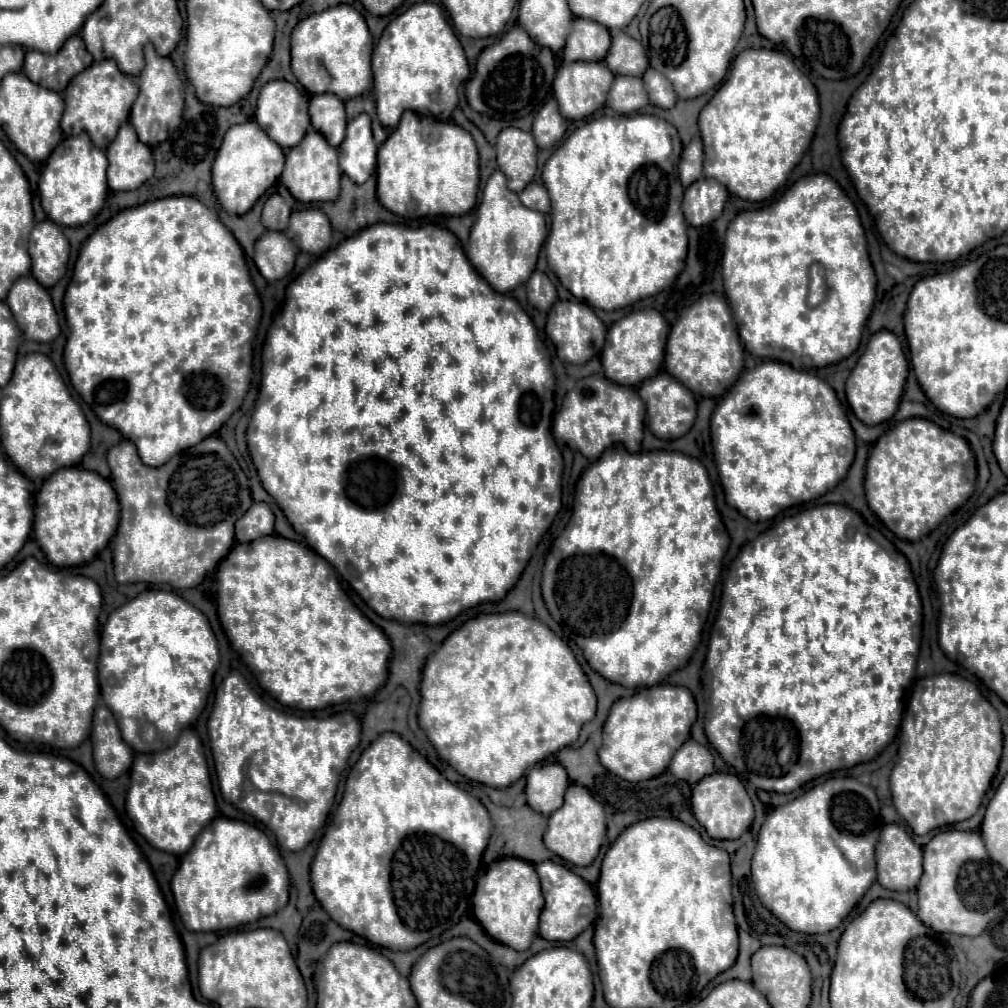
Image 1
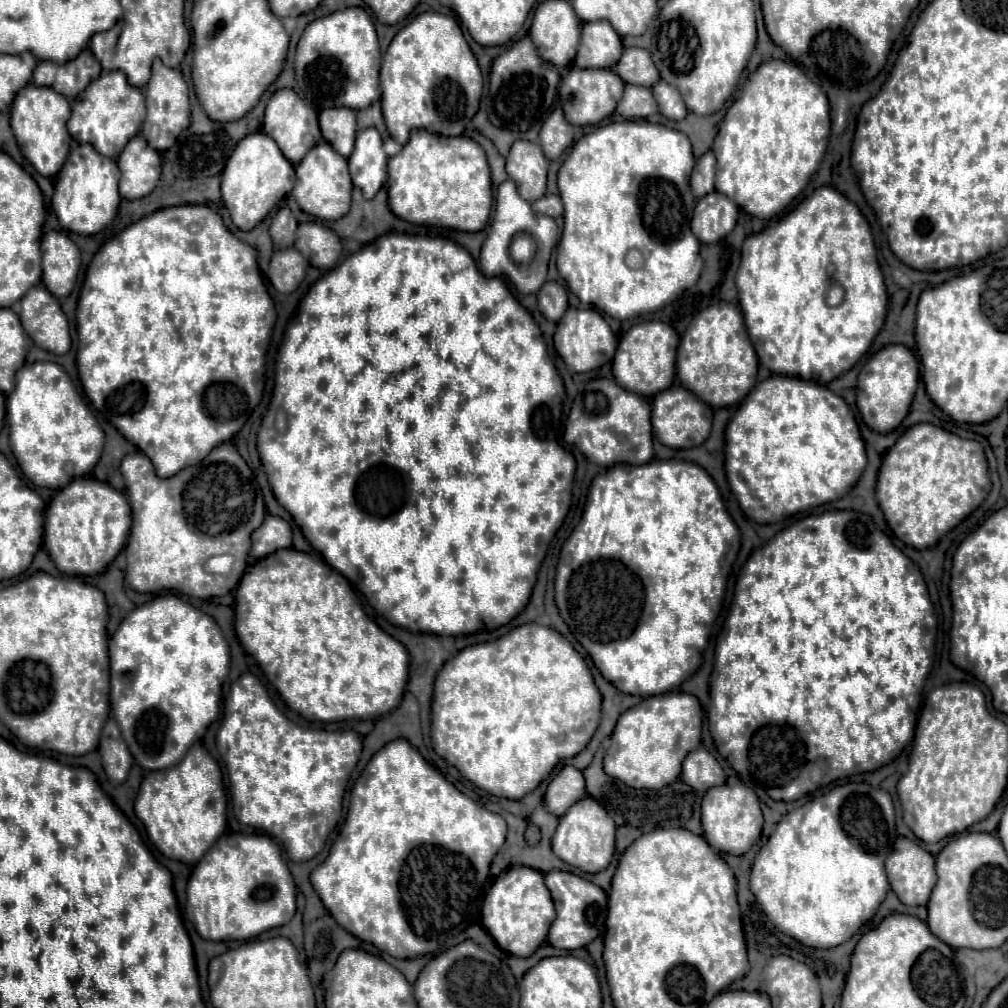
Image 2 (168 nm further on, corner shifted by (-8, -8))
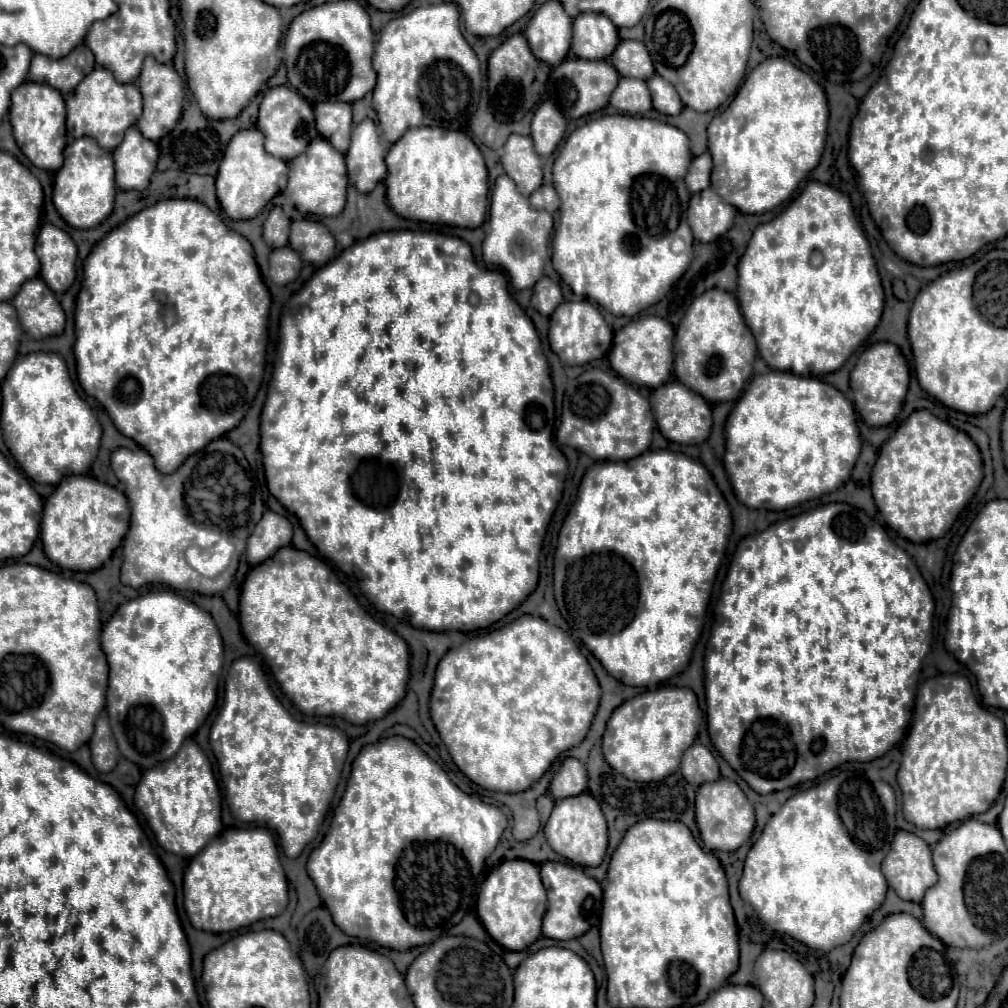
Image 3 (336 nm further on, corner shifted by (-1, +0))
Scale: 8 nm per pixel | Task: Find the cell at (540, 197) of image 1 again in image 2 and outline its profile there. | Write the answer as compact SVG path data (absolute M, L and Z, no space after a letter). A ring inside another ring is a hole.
M547 193L541 199L537 199L535 203L531 203L531 207L535 209L535 213L549 215L549 217L559 217L563 213L561 197L559 195L551 195L551 193Z

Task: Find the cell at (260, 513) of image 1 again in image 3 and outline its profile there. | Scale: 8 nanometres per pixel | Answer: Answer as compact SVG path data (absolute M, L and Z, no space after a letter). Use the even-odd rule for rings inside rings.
M266 511L264 517L258 521L252 537L248 539L246 549L248 563L252 567L260 565L268 557L272 557L272 553L276 553L278 549L290 545L290 541L292 541L290 521L274 511Z

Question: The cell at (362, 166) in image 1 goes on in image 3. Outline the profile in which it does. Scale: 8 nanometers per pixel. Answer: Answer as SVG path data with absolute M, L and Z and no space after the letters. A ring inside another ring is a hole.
M364 119L352 129L352 143L346 153L348 179L360 193L370 193L386 177L386 149L372 119Z

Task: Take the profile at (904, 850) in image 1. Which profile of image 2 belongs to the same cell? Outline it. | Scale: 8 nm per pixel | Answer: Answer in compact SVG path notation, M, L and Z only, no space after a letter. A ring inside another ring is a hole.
M899 837L885 861L889 885L905 905L925 905L935 887L935 859L915 841Z

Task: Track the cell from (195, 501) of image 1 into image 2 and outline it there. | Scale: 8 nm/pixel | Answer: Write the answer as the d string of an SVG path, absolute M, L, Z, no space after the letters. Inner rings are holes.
M231 443L217 445L201 463L181 469L175 477L169 477L169 479L157 477L149 457L143 455L141 451L125 455L119 469L125 479L125 485L127 485L125 495L133 511L133 525L131 525L129 541L125 547L125 555L127 555L125 581L131 585L131 589L139 593L155 593L163 589L173 589L183 595L199 597L199 599L225 595L233 591L245 571L247 555L251 549L249 537L263 523L263 517L265 517L263 497L255 491L253 481L251 481L253 473L243 461L243 457L237 453L237 449Z

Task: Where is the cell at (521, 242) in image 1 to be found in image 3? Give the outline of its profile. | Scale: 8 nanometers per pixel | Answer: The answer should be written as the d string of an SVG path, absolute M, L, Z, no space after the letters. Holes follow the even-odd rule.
M508 175L496 179L490 205L490 233L482 243L484 261L488 265L500 267L514 289L528 289L542 277L544 264L550 256L550 238L553 232L553 218L546 211L530 207L528 197L518 193L516 183Z

